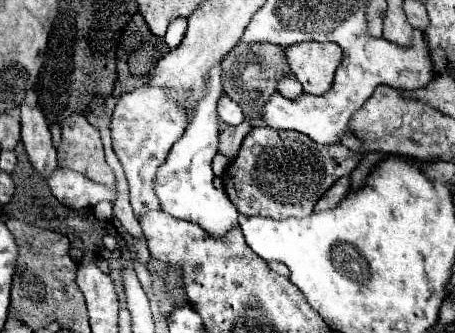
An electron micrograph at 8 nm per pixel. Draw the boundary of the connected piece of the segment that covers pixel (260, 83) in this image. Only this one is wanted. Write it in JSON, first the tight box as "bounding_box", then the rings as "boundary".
{"bounding_box":[222,42,288,118],"boundary":[[[238,42],[234,49],[222,61],[224,92],[230,94],[234,102],[240,104],[246,118],[260,118],[260,112],[268,98],[276,92],[276,82],[286,74],[288,62],[282,54],[282,48],[276,44]]]}

